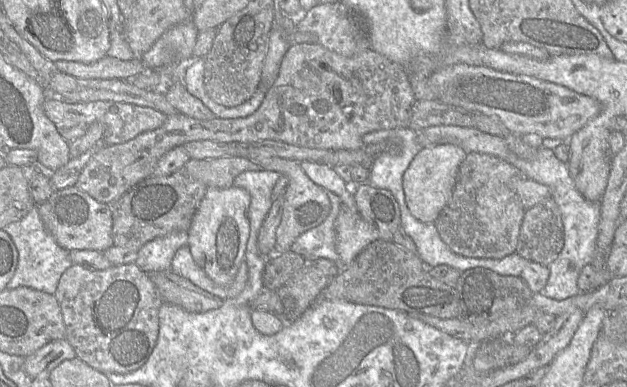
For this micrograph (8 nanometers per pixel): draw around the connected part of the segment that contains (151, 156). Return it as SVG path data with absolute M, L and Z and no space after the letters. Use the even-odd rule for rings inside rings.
M292 43L282 60L274 84L253 114L236 119L215 117L210 120L194 119L180 112L172 114L157 129L140 133L125 143L99 148L83 167L75 186L97 201L111 204L132 187L150 177L157 162L165 153L187 142L198 140L218 142L276 140L307 148L357 150L364 147L363 136L369 132L409 128L411 109L415 101L405 68L372 49L364 50L352 57L345 57L318 43Z

